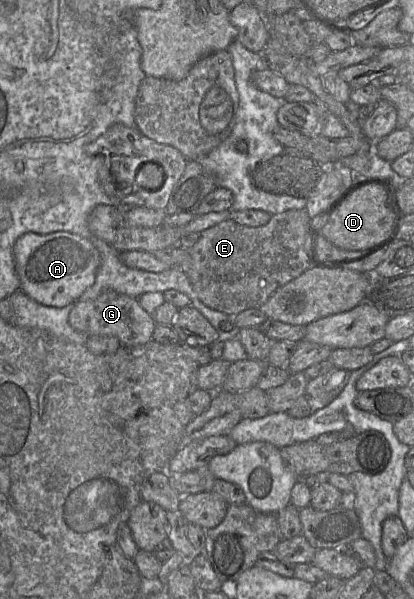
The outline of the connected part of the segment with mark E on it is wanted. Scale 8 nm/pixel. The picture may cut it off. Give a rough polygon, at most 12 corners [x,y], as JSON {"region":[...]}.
{"region":[[304,208],[202,231],[187,275],[230,317],[312,267]]}

